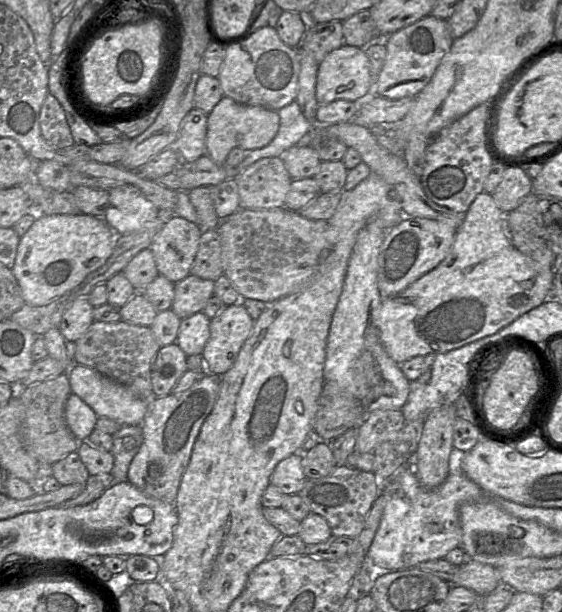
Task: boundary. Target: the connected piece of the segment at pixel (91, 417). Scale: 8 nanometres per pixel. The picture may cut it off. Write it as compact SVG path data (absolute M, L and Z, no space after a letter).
M70 394L65 403L65 420L74 437L82 442L96 427L98 416L79 396Z

